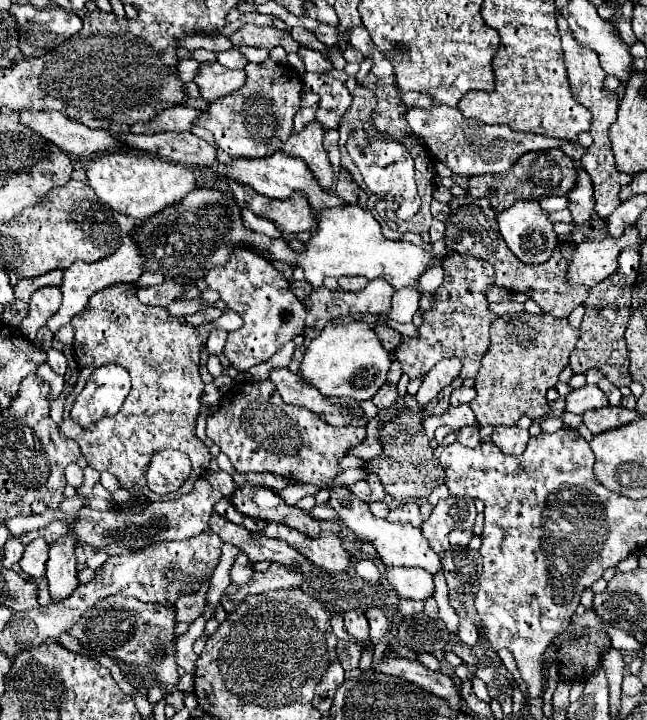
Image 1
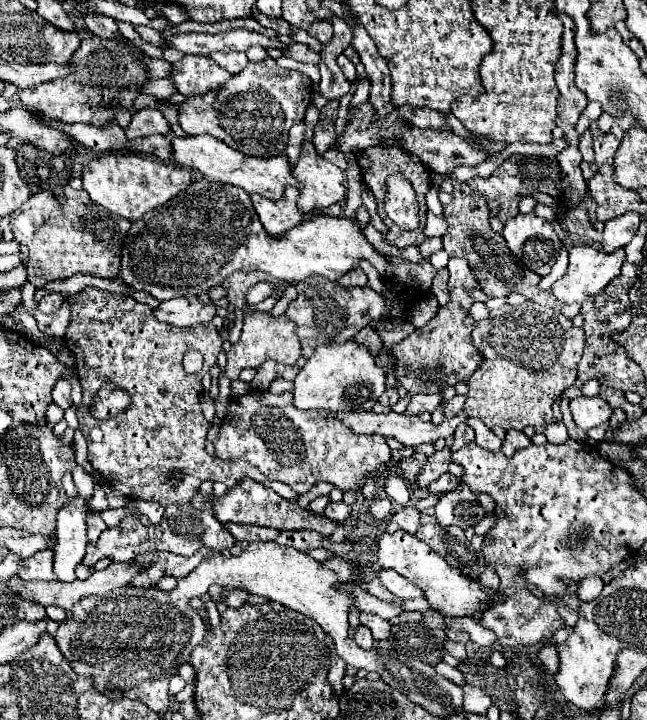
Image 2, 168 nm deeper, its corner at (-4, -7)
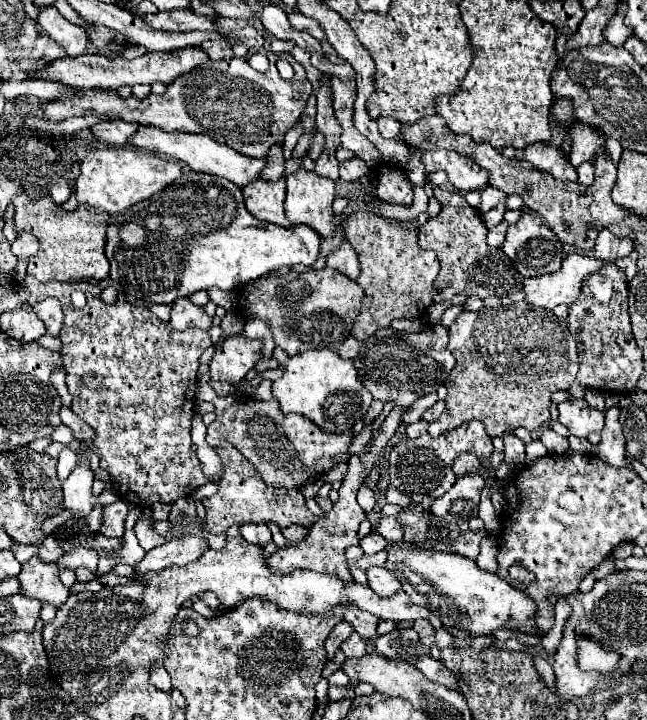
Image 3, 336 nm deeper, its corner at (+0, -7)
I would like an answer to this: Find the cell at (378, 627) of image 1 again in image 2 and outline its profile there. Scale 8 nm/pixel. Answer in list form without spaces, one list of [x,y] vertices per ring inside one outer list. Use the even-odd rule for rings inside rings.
[[[361,613],[361,625],[369,627],[371,633],[373,633],[373,639],[387,639],[389,633],[391,633],[391,623],[387,619],[381,619],[377,615],[371,615],[371,613]]]

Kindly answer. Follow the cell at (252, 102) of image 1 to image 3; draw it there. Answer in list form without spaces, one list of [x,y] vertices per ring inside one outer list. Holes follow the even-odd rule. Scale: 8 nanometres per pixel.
[[[256,52],[227,61],[207,61],[169,83],[163,95],[149,93],[145,99],[137,99],[133,95],[123,99],[113,89],[73,89],[79,95],[63,95],[47,101],[43,103],[43,113],[49,121],[103,115],[129,123],[137,121],[141,125],[153,125],[165,131],[205,133],[241,155],[265,159],[269,147],[283,143],[287,131],[299,123],[307,99],[311,97],[311,81],[307,79],[305,67],[293,57],[287,59],[295,69],[295,77],[285,81],[276,67],[280,58],[280,55]]]

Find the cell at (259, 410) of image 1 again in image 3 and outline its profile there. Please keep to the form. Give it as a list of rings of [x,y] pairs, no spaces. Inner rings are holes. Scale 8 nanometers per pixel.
[[[208,382],[197,385],[197,402],[213,403],[217,419],[207,427],[207,443],[217,447],[221,441],[229,441],[245,459],[253,463],[257,473],[269,485],[281,485],[285,489],[299,489],[309,479],[323,475],[331,469],[331,455],[347,461],[347,449],[353,435],[321,433],[311,421],[301,415],[285,415],[277,409],[277,401],[257,401],[247,393],[233,393],[219,397]]]

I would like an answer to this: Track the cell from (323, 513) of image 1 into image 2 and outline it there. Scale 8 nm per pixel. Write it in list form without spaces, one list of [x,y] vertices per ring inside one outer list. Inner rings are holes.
[[[343,501],[341,503],[329,503],[323,511],[323,515],[335,523],[343,523],[349,515],[351,515],[351,507],[345,505]]]

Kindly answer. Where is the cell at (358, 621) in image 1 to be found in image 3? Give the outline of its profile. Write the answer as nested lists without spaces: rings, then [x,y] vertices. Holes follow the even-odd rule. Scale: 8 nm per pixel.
[[[351,633],[351,637],[341,643],[341,651],[347,659],[357,659],[357,657],[365,655],[365,641],[361,637],[357,637],[357,633]]]

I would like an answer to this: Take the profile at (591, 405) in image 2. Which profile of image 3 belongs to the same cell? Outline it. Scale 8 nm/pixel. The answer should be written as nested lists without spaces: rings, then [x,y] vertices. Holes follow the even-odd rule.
[[[569,399],[565,403],[559,403],[557,409],[559,423],[565,425],[575,437],[587,437],[589,433],[599,433],[603,429],[605,413],[589,407],[583,399]]]

